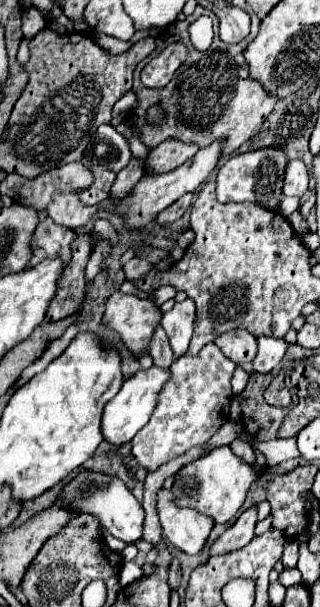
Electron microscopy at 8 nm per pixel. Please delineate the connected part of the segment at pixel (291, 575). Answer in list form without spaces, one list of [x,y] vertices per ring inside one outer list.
[[[283,567],[283,571],[279,573],[279,581],[281,581],[285,587],[297,585],[297,583],[301,583],[301,573],[299,573],[299,569],[297,569],[297,567],[293,567],[293,569]]]

